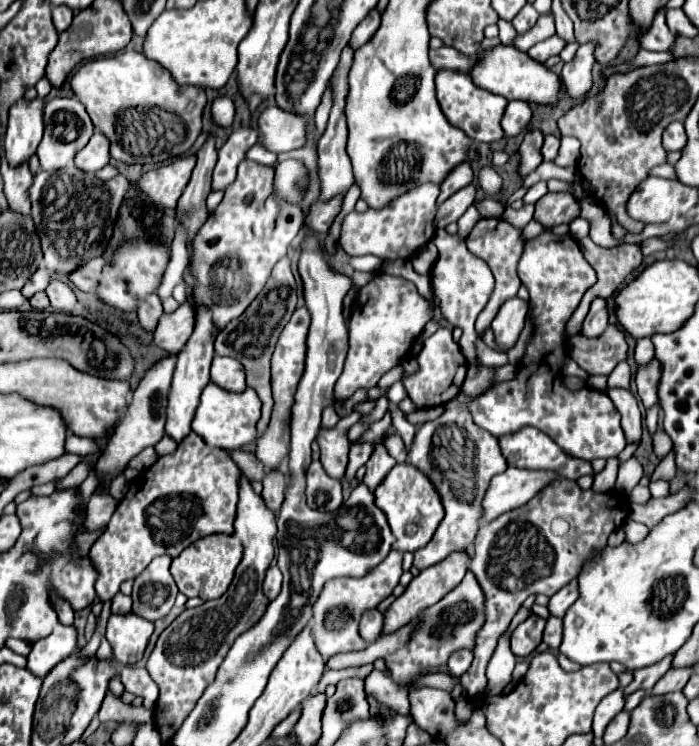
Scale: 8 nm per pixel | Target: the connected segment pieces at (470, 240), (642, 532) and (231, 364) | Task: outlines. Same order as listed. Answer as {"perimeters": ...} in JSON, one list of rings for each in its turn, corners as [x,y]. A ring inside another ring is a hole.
{"perimeters":[[[[480,219],[472,227],[470,235],[466,237],[466,247],[470,249],[470,253],[474,253],[476,257],[480,257],[480,259],[484,259],[488,263],[488,267],[492,269],[494,279],[496,279],[494,293],[492,293],[490,301],[486,303],[486,309],[482,309],[482,313],[478,315],[478,321],[476,321],[476,333],[478,333],[478,337],[482,337],[484,331],[490,327],[490,321],[496,317],[500,305],[504,301],[516,297],[516,293],[520,289],[520,281],[518,281],[518,275],[516,275],[516,265],[518,265],[518,257],[522,255],[524,239],[522,239],[522,231],[512,227],[504,219]]],[[[628,517],[628,519],[624,521],[624,531],[626,531],[626,541],[638,543],[638,541],[642,541],[642,537],[646,537],[648,527],[642,525],[642,523],[636,523],[636,521],[632,521],[632,519]]],[[[214,357],[210,381],[230,393],[242,393],[246,389],[244,367],[232,357]]]]}

